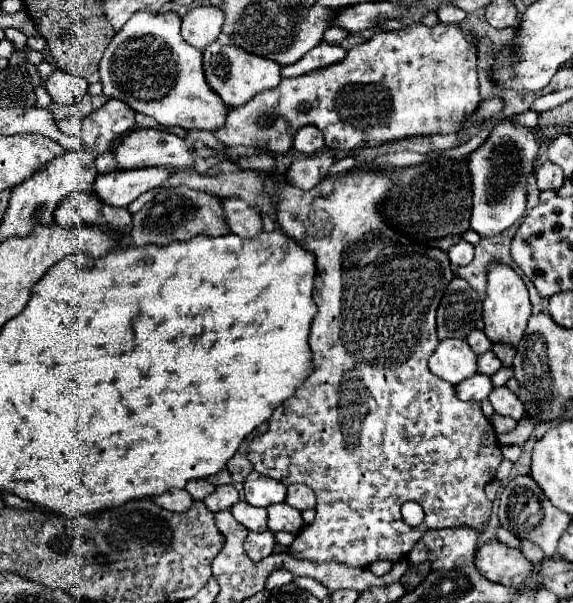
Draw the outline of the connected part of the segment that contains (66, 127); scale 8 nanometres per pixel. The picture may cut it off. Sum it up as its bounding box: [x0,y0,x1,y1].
[58,117,82,135]

